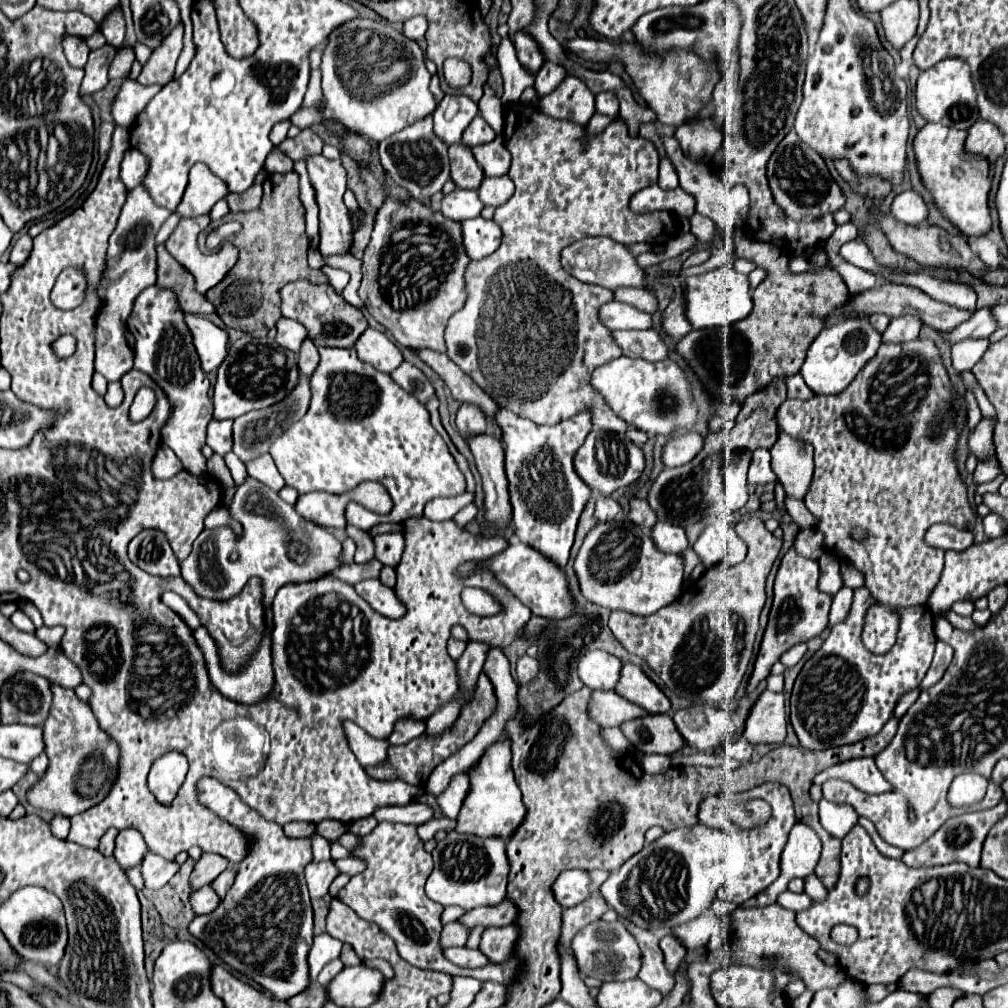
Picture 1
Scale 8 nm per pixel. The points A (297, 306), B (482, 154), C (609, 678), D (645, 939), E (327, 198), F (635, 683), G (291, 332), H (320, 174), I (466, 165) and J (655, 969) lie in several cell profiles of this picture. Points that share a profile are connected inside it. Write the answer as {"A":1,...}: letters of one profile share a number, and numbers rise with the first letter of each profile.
{"A":1,"B":2,"C":3,"D":4,"E":5,"F":6,"G":7,"H":5,"I":8,"J":4}

